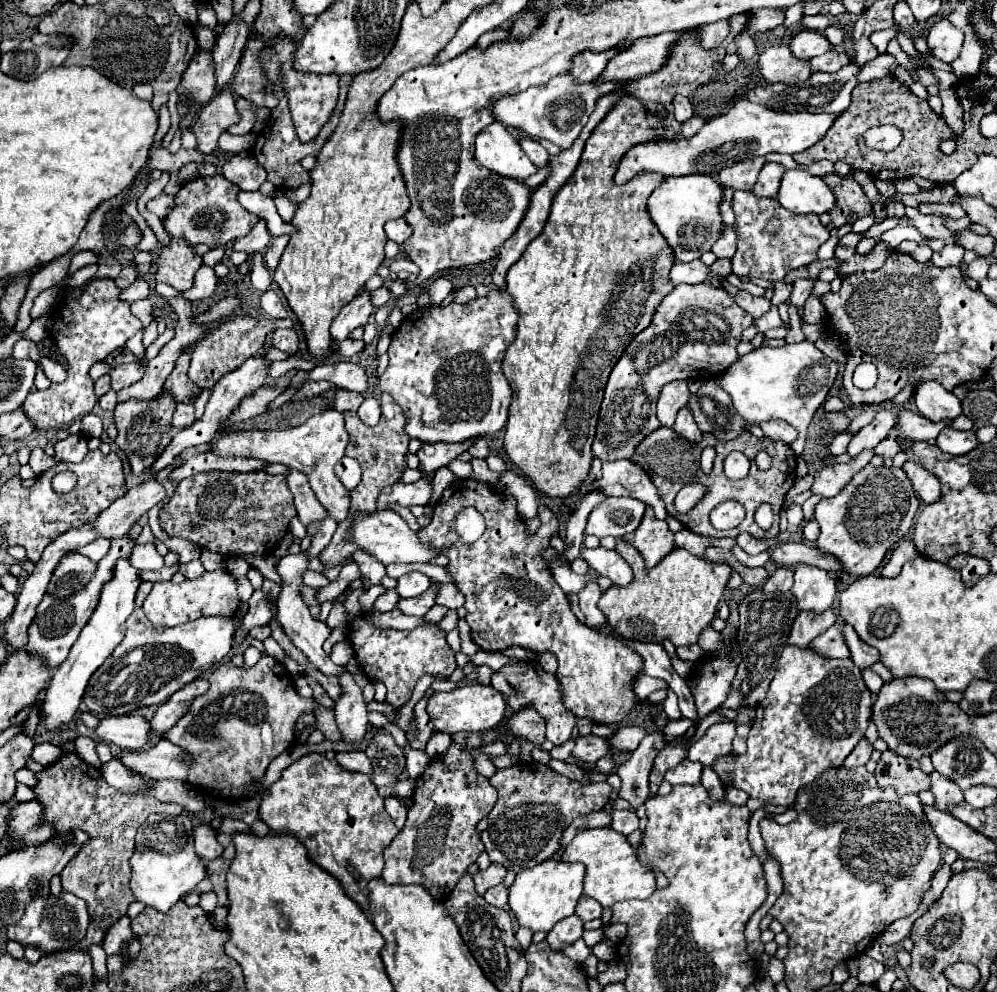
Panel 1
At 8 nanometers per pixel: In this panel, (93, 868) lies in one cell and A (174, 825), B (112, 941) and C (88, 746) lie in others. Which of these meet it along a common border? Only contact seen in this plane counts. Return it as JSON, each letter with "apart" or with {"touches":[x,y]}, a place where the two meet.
{"A":{"touches":[130,865]},"B":{"touches":[110,927]},"C":{"touches":[85,760]}}

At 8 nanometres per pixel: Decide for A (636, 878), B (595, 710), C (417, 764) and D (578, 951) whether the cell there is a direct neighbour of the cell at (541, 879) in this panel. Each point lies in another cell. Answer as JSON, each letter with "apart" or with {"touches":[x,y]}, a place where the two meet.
{"A":{"touches":[584,871]},"B":"apart","C":"apart","D":"apart"}

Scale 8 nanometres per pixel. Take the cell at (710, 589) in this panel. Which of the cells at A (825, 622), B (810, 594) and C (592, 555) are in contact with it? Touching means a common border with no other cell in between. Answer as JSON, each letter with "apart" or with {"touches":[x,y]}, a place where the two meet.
{"A":"apart","B":"apart","C":{"touches":[630,568]}}

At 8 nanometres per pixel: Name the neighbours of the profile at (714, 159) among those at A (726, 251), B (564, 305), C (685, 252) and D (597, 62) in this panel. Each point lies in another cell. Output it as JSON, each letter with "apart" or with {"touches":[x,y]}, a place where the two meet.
{"A":"apart","B":{"touches":[635,174]},"C":{"touches":[691,174]},"D":"apart"}

